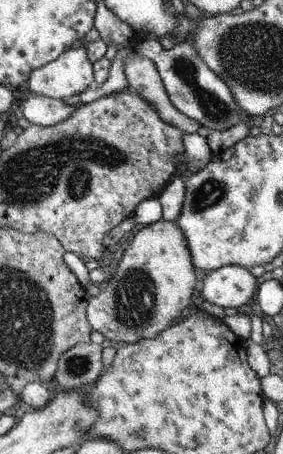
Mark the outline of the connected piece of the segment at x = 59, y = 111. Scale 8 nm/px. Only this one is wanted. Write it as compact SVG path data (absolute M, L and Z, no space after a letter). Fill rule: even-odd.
M31 94L28 99L21 98L19 106L24 119L39 126L58 125L80 107L80 105L68 105L62 99L37 94Z

